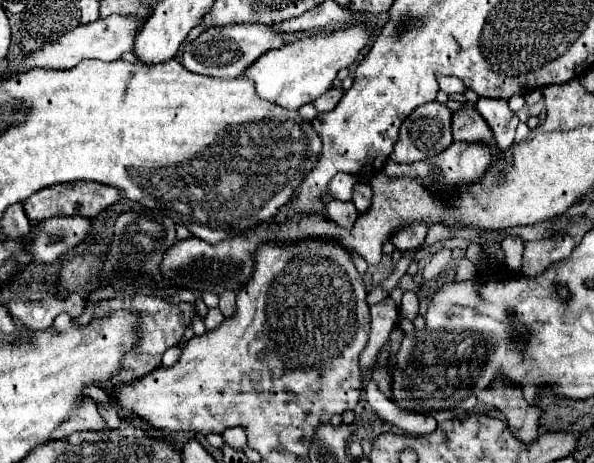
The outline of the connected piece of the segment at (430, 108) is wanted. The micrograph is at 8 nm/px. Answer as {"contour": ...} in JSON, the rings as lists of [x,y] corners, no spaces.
{"contour":[[[432,101],[432,103],[416,107],[400,127],[400,137],[390,153],[390,159],[396,163],[416,163],[416,161],[428,159],[432,155],[438,155],[440,151],[450,147],[450,143],[454,141],[452,129],[450,129],[450,119],[452,119],[452,111],[442,103]]]}

